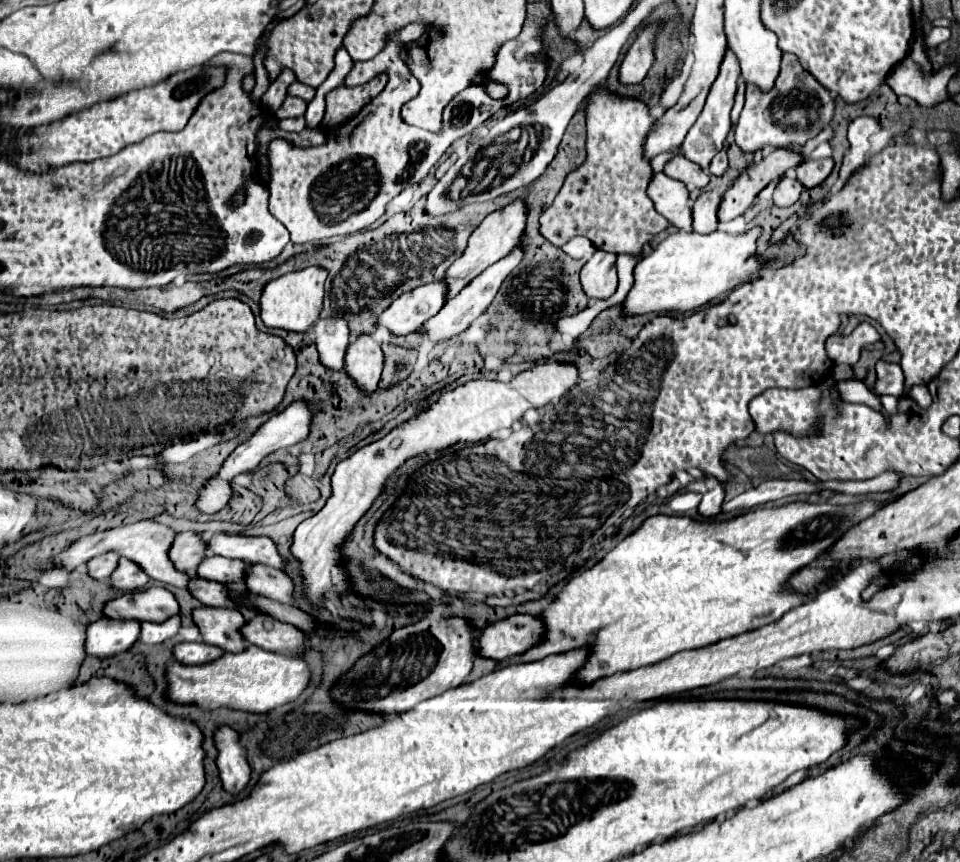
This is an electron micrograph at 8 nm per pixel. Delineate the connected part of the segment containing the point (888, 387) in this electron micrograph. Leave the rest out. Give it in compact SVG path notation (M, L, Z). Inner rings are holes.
M878 361L876 365L878 371L878 381L876 381L876 393L890 393L895 397L900 397L904 393L904 373L898 363L886 363Z

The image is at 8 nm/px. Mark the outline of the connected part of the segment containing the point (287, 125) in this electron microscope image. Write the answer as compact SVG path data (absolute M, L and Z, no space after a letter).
M278 119L278 129L282 131L290 131L290 133L300 133L306 129L306 121L304 119Z

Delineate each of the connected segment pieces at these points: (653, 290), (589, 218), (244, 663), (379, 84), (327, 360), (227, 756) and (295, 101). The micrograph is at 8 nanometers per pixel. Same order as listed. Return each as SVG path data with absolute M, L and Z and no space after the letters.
M752 227L744 233L732 235L714 231L710 235L678 231L668 235L648 257L634 269L634 287L624 299L628 315L642 313L686 313L710 303L718 295L732 291L736 285L748 281L748 275L758 273L768 259L758 253L758 239L762 227Z
M596 85L592 93L584 101L586 109L586 125L588 125L588 143L586 161L566 177L564 187L556 195L554 203L540 217L540 233L556 247L562 247L568 239L576 235L588 237L598 249L612 253L626 253L634 259L642 257L642 245L668 227L668 221L656 213L652 201L646 197L646 187L652 177L650 163L640 157L640 149L644 147L644 137L652 127L652 119L648 117L648 107L634 97L622 97L610 91L604 85Z
M250 645L244 653L224 653L220 661L208 665L178 665L178 661L172 661L166 675L170 683L168 697L176 703L196 703L202 709L230 707L252 713L270 713L272 709L298 699L312 679L306 661L276 655L256 645Z
M380 75L370 83L364 83L362 87L336 87L326 95L326 115L322 125L324 127L336 127L346 121L346 117L352 117L352 113L358 113L362 105L366 105L376 93L382 91L386 83L386 77Z
M344 317L318 319L312 325L316 333L316 349L320 353L322 365L330 369L344 367L344 353L348 347L348 321Z
M220 727L216 731L216 745L218 745L218 769L224 789L230 795L238 795L250 781L250 765L244 757L244 749L240 745L240 737L230 727Z
M286 97L284 103L280 105L280 109L276 111L276 117L300 117L300 115L304 115L304 109L306 109L304 99Z

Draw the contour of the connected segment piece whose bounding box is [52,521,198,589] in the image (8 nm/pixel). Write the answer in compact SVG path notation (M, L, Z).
M138 521L134 525L116 527L116 529L108 529L108 531L102 531L102 533L94 533L94 535L82 537L76 543L72 543L64 553L60 553L58 557L54 557L52 561L56 565L64 567L66 571L72 571L78 565L86 563L88 559L92 559L92 557L96 557L100 553L118 551L122 557L128 557L128 559L136 561L154 581L162 581L166 585L174 585L174 587L188 589L188 583L194 581L194 579L198 579L198 575L190 575L186 571L178 571L172 565L170 547L174 543L174 537L176 537L176 531L172 527L168 527L168 525L164 525L164 523L158 523L158 521Z

